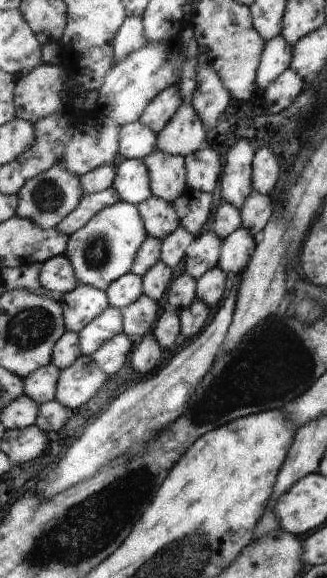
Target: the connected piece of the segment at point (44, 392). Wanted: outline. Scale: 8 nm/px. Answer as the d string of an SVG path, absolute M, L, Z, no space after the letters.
M54 363L35 371L25 379L27 394L39 404L56 399L62 370Z

